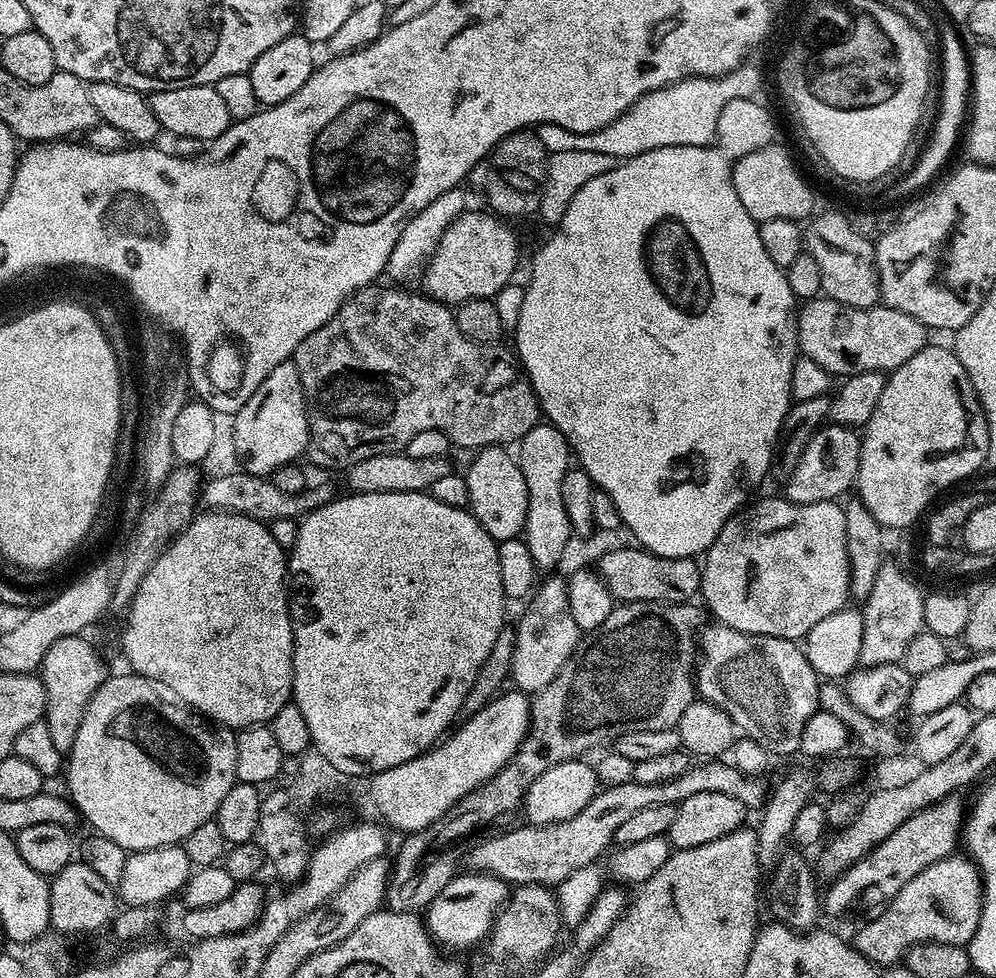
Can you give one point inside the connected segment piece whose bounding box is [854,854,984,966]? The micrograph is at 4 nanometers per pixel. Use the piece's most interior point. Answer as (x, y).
(943, 905)

